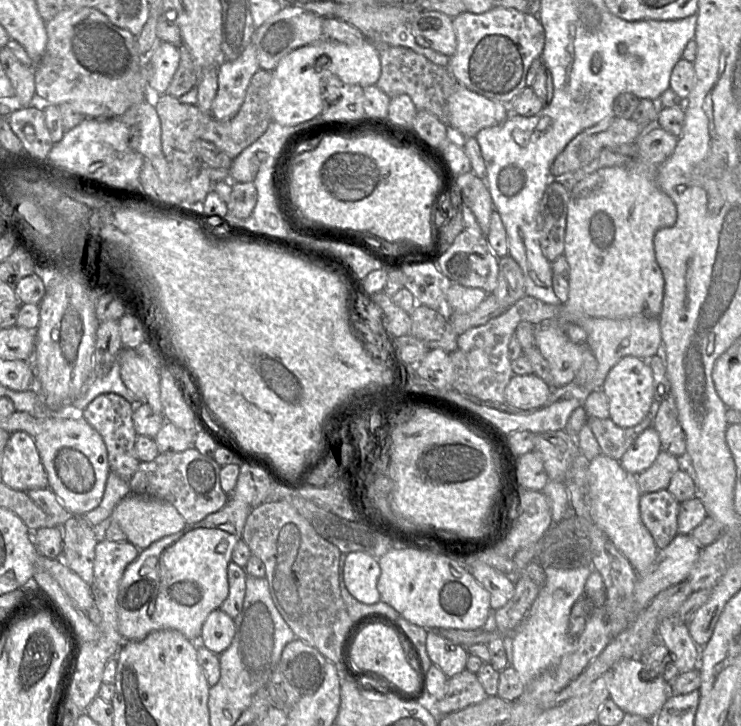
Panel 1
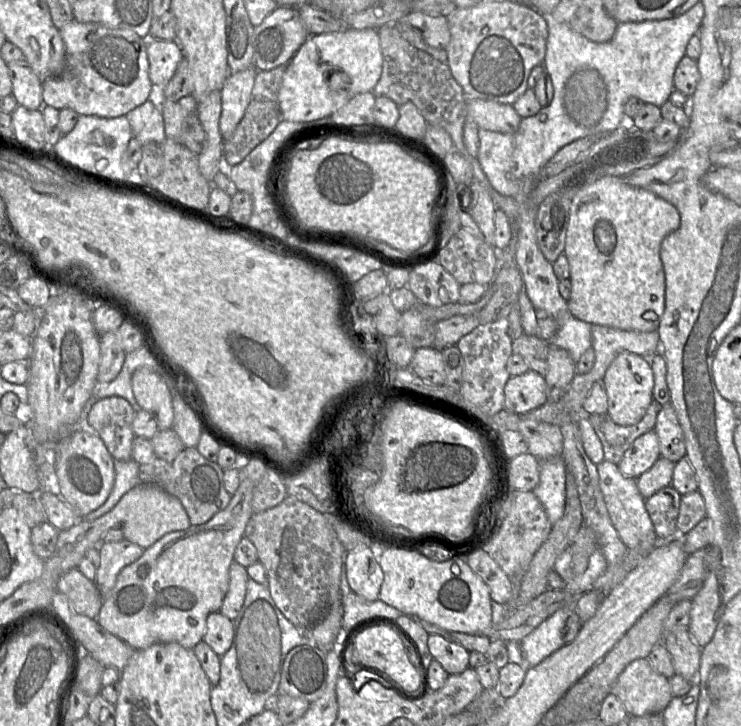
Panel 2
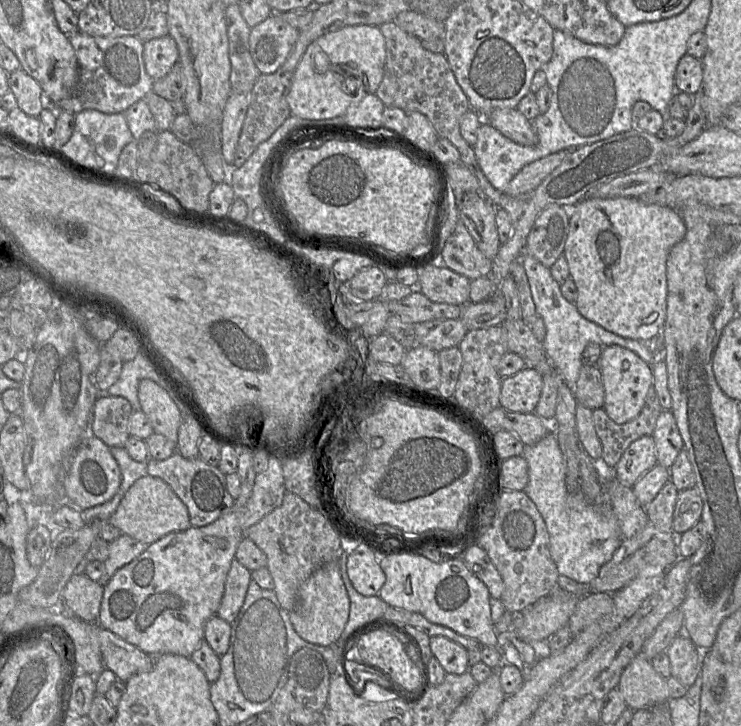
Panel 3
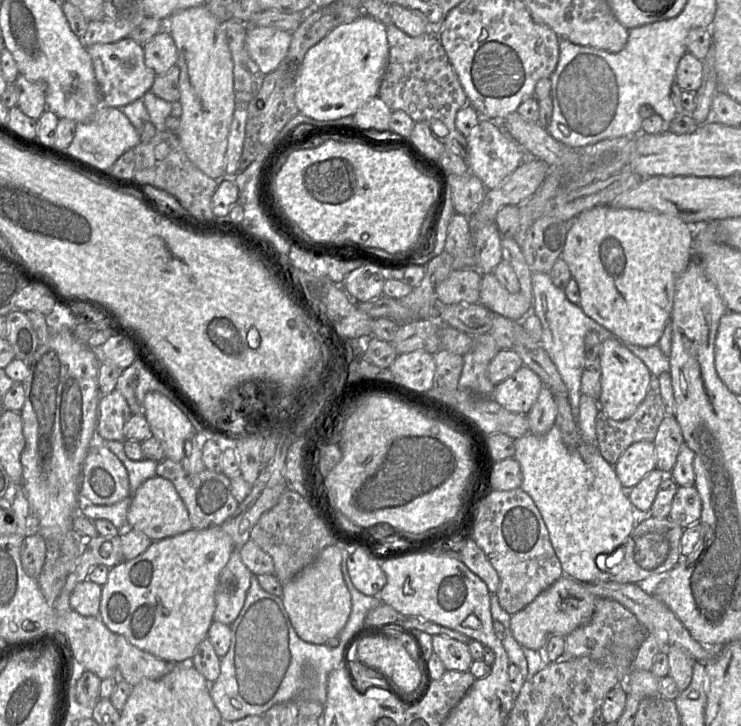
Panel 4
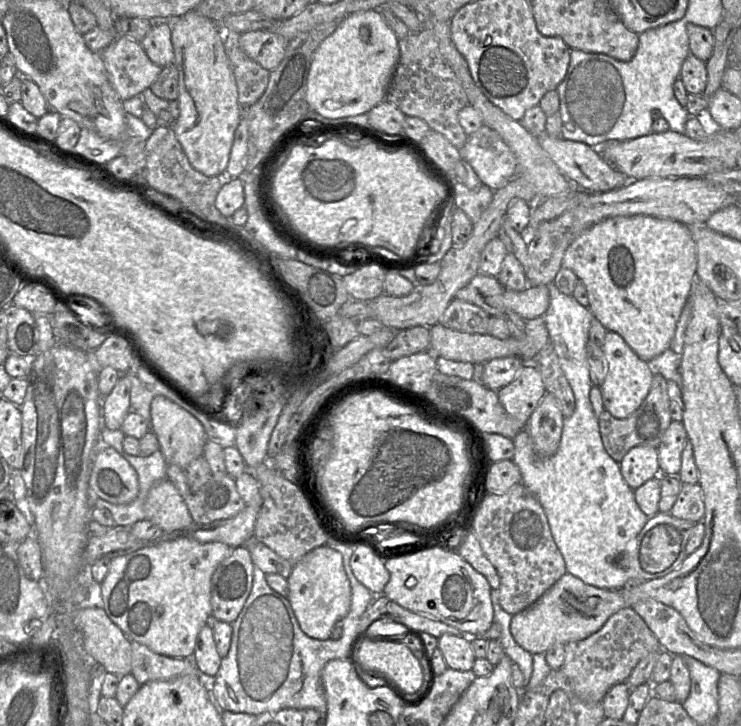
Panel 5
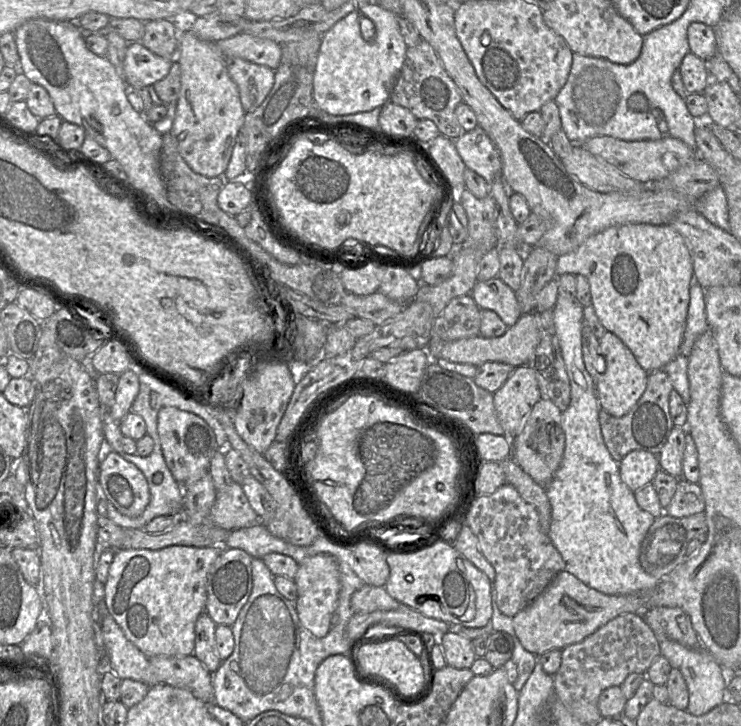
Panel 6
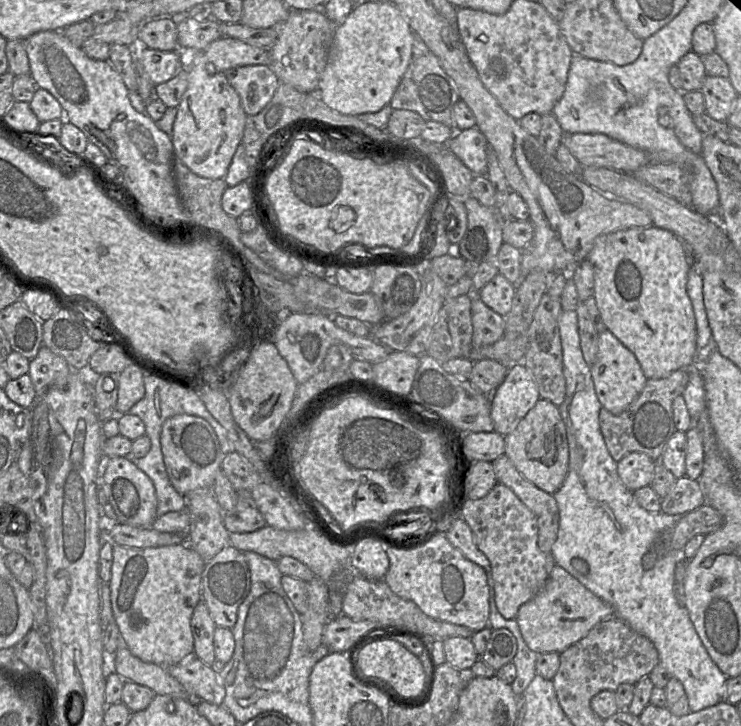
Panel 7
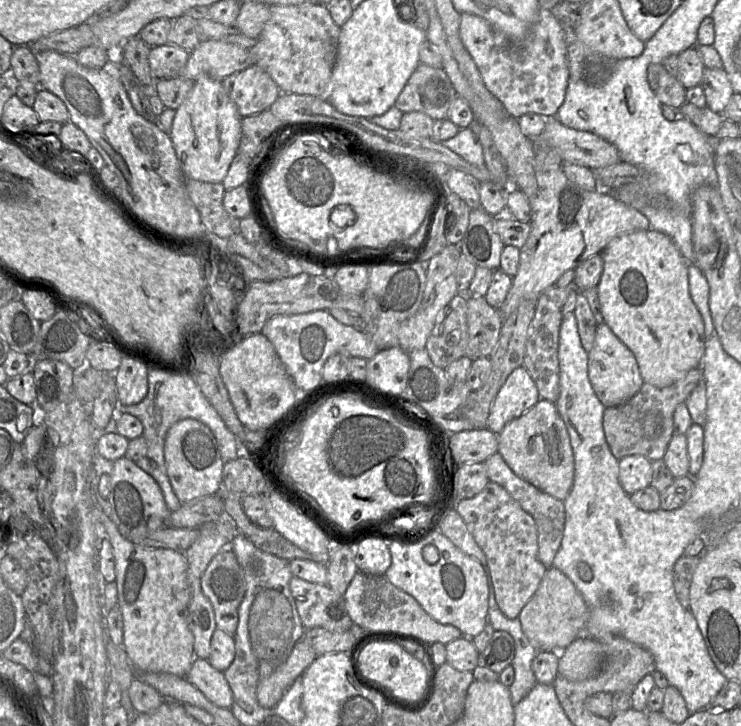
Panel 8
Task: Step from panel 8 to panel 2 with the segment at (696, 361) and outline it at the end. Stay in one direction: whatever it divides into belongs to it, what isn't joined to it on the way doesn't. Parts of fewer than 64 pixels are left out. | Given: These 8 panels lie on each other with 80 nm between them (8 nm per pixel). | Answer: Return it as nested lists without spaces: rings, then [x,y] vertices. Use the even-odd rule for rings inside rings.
[[[606,176],[580,190],[572,199],[563,254],[570,266],[570,313],[589,324],[621,330],[658,330],[665,310],[665,273],[660,258],[663,239],[680,226],[675,206],[656,194],[631,186],[624,178]]]

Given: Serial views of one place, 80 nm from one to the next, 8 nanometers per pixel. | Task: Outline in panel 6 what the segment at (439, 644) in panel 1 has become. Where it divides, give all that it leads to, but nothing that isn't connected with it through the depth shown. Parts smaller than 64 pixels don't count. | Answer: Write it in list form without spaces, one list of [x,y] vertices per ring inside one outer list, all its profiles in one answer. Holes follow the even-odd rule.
[[[454,632],[439,636],[446,664],[457,669],[468,669],[477,658],[472,640]]]

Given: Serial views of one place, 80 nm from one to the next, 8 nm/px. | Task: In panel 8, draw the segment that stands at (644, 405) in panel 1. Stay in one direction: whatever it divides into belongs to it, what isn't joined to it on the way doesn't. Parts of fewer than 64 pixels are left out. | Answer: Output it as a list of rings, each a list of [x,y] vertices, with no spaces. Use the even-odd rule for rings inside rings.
[[[605,322],[597,326],[594,346],[588,353],[588,376],[597,397],[605,407],[624,404],[644,384],[635,355]]]

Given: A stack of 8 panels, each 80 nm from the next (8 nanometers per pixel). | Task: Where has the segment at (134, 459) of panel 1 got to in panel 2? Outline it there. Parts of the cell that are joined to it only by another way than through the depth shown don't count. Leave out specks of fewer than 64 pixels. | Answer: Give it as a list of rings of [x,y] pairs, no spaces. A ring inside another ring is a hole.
[[[119,396],[98,400],[87,416],[87,426],[103,441],[114,460],[132,459],[134,410],[130,403]]]

